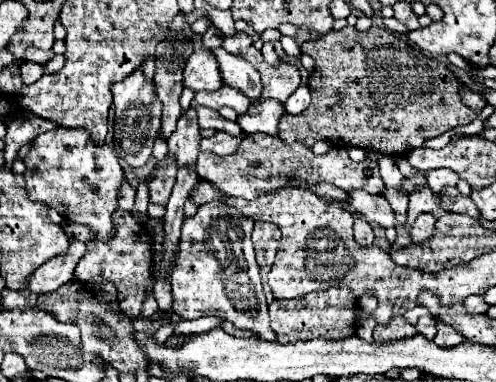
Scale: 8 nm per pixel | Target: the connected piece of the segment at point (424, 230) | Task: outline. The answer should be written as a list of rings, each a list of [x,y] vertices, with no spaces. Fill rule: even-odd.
[[[419,215],[415,219],[415,223],[411,225],[411,239],[413,239],[413,243],[427,241],[427,237],[431,237],[433,225],[435,225],[435,217],[433,215]]]

